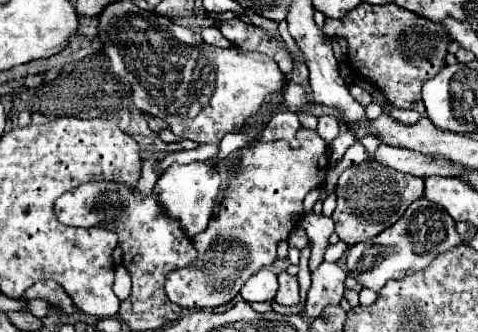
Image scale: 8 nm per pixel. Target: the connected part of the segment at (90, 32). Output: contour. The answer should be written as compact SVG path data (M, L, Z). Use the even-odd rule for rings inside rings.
M88 17L86 21L82 21L80 35L82 37L96 37L98 35L98 17Z

